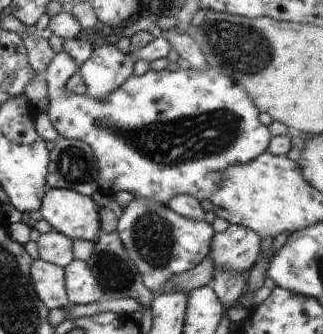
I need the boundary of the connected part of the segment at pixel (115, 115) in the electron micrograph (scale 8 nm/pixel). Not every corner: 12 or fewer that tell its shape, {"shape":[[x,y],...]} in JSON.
{"shape":[[208,66],[132,74],[46,113],[91,147],[103,196],[207,201],[272,139],[241,83]]}

